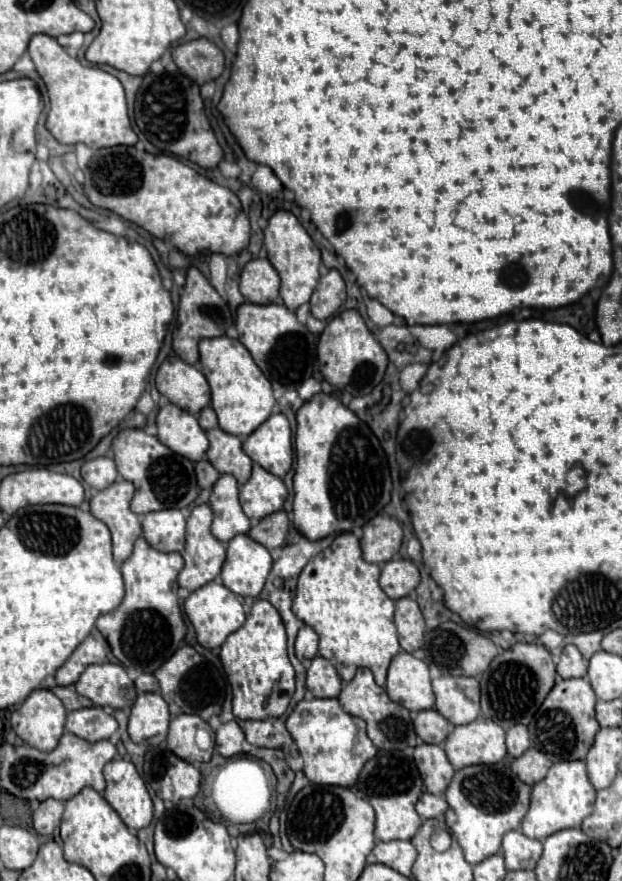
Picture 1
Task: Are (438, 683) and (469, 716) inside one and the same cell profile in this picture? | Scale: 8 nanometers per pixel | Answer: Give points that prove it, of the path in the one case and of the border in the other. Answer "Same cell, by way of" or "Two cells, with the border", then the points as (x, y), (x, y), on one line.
Same cell, by way of (446, 697), (468, 710)

